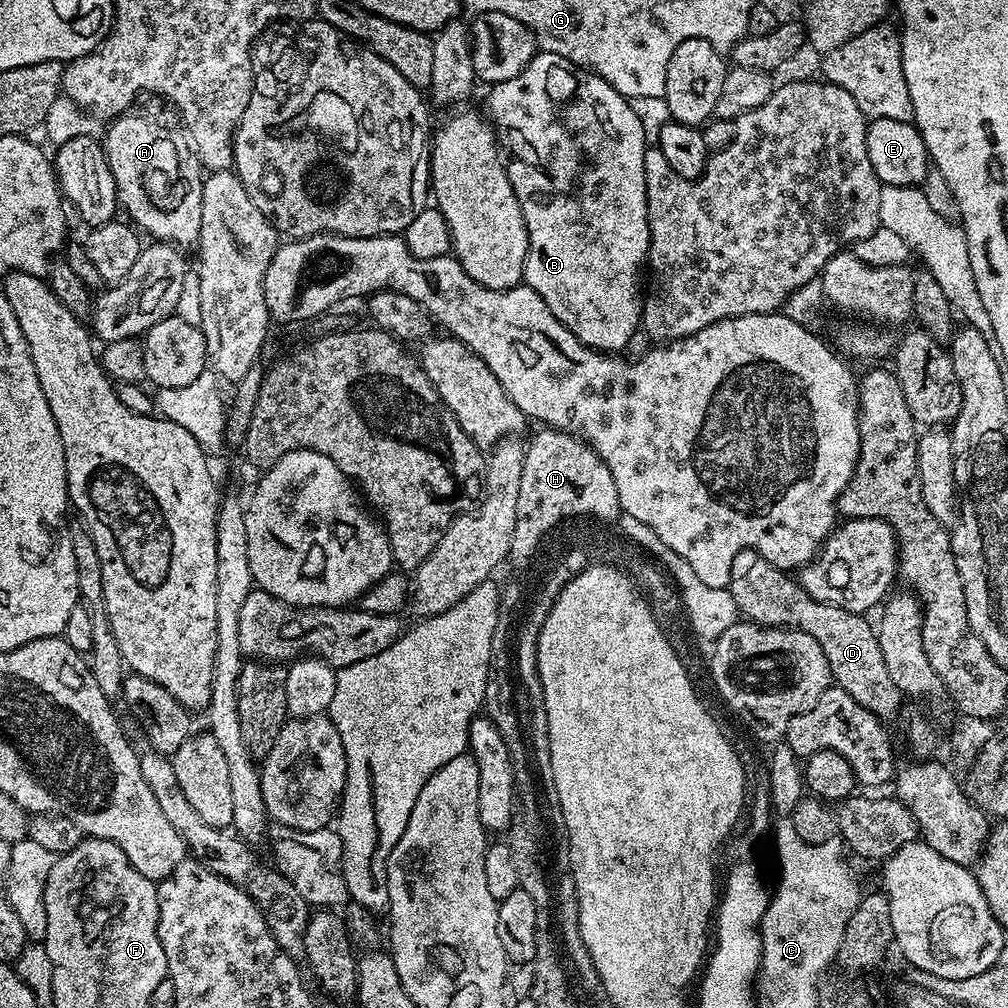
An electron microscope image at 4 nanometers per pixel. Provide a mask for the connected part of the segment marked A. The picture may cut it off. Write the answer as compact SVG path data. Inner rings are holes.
M136 110L113 120L102 143L104 157L112 165L119 207L125 208L127 219L137 229L148 231L153 241L195 245L202 226L204 176L188 137L179 127L171 128L152 116L139 116Z

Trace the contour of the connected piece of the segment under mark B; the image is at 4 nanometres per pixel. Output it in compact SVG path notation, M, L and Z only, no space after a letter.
M537 51L522 71L488 91L487 119L506 157L510 186L522 206L528 231L523 283L533 288L558 318L586 346L623 353L642 324L640 267L648 259L650 226L644 150L646 141L629 101L601 76L571 64L553 52Z

